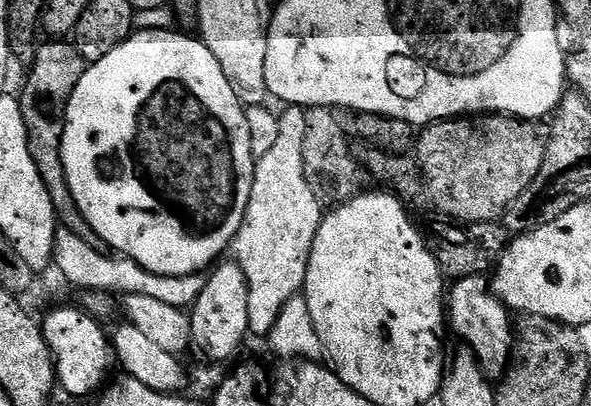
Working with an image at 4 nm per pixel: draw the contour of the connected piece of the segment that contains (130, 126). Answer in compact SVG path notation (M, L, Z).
M136 31L128 36L125 42L121 42L121 46L105 54L105 58L90 65L81 82L77 82L61 120L63 169L67 175L69 190L81 214L89 222L89 226L93 226L96 234L106 242L112 253L137 262L142 268L158 276L195 276L202 268L211 263L214 265L226 248L228 251L247 209L249 194L255 181L257 159L249 146L249 128L245 126L245 105L239 101L237 94L233 94L233 86L229 86L229 78L225 78L221 62L213 58L213 54L204 46L202 39L194 35L182 36L177 31Z

